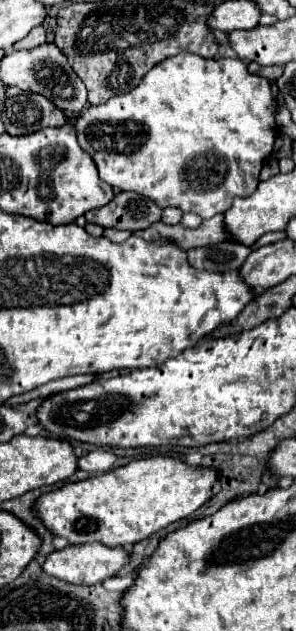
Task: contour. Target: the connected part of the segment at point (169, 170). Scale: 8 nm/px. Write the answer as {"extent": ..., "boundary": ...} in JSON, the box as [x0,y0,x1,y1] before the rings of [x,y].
{"extent":[75,52,277,218],"boundary":[[[181,52],[173,58],[165,58],[165,62],[159,62],[145,74],[145,78],[139,82],[137,88],[133,88],[129,94],[111,98],[109,102],[101,106],[89,106],[85,112],[81,112],[75,120],[75,130],[77,130],[77,142],[81,148],[93,158],[99,178],[111,186],[117,186],[121,190],[133,190],[137,194],[143,194],[151,200],[155,200],[161,208],[175,206],[181,208],[183,212],[195,212],[201,218],[213,218],[215,214],[223,214],[235,196],[251,196],[257,190],[259,184],[259,174],[263,168],[265,158],[273,150],[273,142],[277,136],[277,124],[275,124],[275,102],[271,96],[271,84],[267,78],[251,74],[247,70],[247,64],[239,58],[201,58],[197,54]]]}

